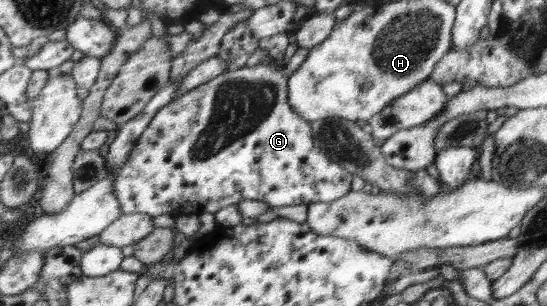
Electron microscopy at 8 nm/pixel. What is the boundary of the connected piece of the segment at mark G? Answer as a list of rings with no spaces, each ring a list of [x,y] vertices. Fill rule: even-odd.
[[[264,64],[250,67],[242,67],[230,72],[222,72],[216,78],[212,78],[196,86],[194,90],[186,92],[177,100],[172,100],[164,106],[150,121],[150,124],[140,139],[136,140],[136,146],[132,148],[124,166],[116,174],[115,194],[120,200],[122,214],[148,213],[152,216],[162,216],[162,214],[172,214],[175,217],[180,215],[198,215],[202,212],[218,212],[222,208],[230,207],[231,204],[239,204],[243,200],[264,201],[270,207],[284,207],[288,205],[298,205],[315,202],[332,202],[343,198],[351,190],[352,175],[336,161],[332,161],[326,154],[323,154],[317,147],[316,140],[312,140],[310,124],[308,120],[299,116],[286,100],[286,78],[284,78],[283,68],[272,68],[271,65]]]

